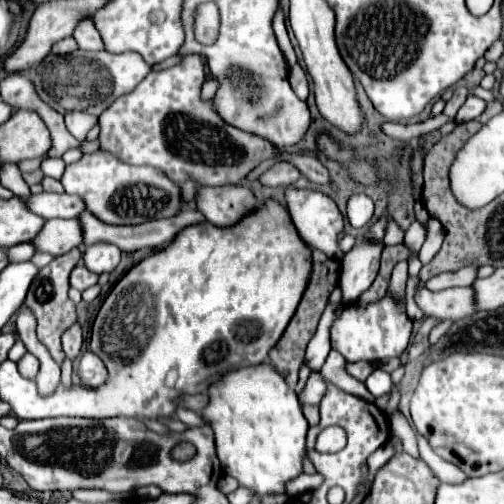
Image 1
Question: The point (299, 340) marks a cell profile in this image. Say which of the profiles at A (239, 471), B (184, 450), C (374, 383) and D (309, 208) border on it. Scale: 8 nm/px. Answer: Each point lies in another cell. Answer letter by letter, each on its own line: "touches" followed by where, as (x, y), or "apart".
A: touches (282, 375)
B: apart
C: apart
D: touches (325, 253)

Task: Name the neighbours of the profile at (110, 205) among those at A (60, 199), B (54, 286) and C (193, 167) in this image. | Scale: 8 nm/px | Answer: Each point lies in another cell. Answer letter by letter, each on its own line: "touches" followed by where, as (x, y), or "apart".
A: touches (77, 196)
B: apart
C: touches (141, 165)

